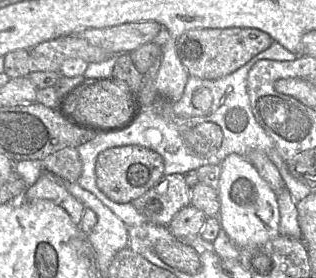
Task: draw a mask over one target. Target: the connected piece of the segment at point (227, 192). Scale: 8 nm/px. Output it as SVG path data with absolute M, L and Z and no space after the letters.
M234 153L229 154L220 166L218 219L230 240L238 248L246 248L262 245L280 235L277 193L260 176L256 167L247 157Z

